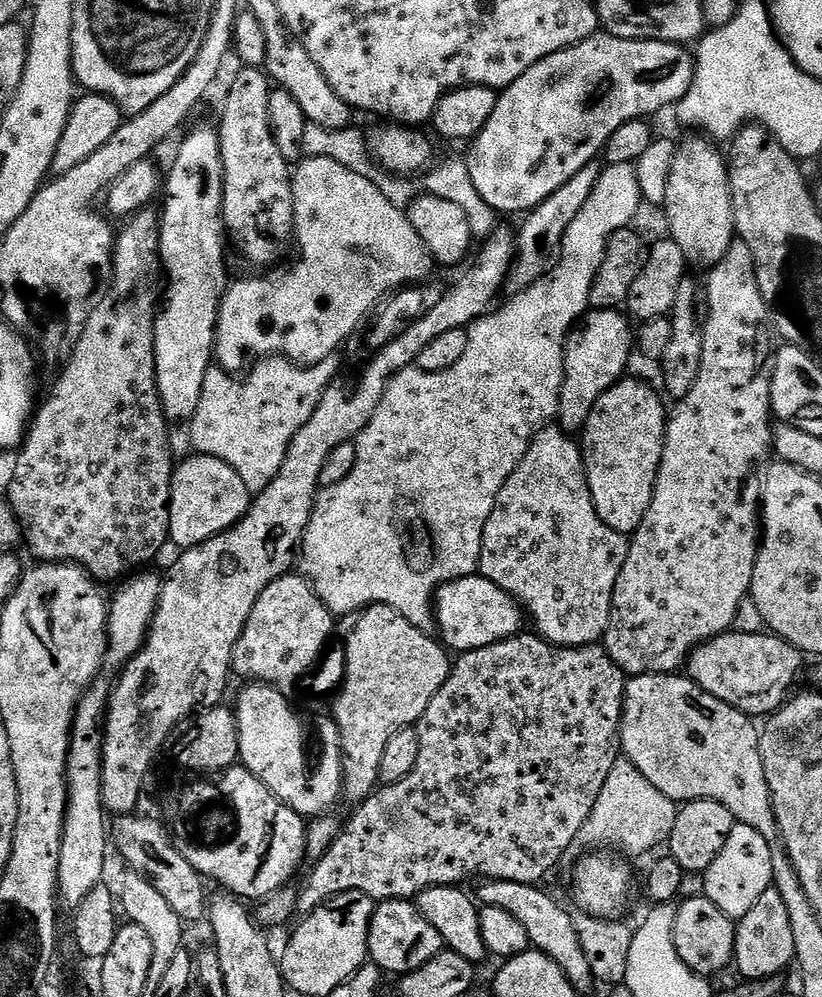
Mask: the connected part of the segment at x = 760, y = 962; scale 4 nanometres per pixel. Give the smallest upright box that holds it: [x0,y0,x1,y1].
[734,886,796,981]

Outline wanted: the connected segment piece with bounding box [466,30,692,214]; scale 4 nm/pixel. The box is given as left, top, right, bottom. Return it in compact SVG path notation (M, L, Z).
M600 30L595 36L542 58L518 82L497 95L494 114L490 114L486 126L467 145L470 182L474 182L474 187L497 214L531 212L546 202L554 190L570 182L582 166L593 163L618 126L631 120L652 118L655 112L680 103L692 85L690 56L684 52L687 51L674 42L627 40Z

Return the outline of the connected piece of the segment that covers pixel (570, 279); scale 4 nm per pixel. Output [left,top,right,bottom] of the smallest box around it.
[298,138,676,633]

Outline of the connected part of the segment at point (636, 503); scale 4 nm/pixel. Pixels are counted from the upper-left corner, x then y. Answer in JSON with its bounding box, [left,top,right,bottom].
[582,378,666,534]

